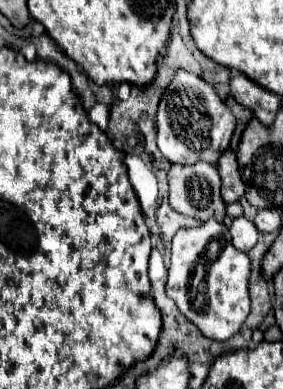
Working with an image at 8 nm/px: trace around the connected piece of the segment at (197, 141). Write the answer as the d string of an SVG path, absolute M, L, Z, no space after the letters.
M177 69L161 95L157 111L157 147L171 163L217 163L229 147L235 131L235 117L217 91L199 75Z

